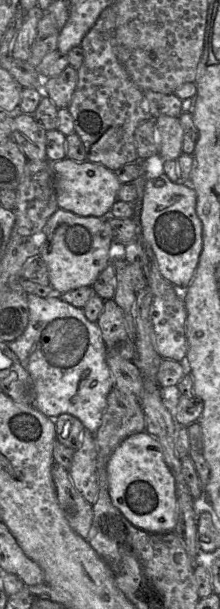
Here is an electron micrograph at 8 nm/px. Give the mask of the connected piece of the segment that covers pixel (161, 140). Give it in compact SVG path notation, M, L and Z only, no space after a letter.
M161 115L155 119L158 137L158 155L176 160L182 151L183 128L178 117Z

